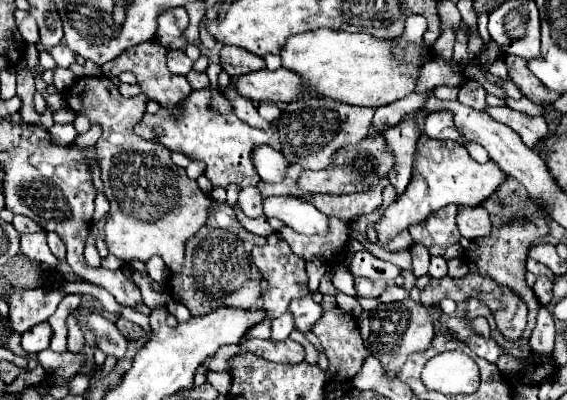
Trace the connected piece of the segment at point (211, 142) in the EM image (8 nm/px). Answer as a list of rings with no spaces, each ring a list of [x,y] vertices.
[[[209,88],[191,92],[183,106],[183,112],[185,112],[183,120],[179,120],[179,122],[169,118],[169,114],[165,110],[159,110],[157,114],[145,114],[142,120],[136,124],[135,133],[145,140],[153,140],[155,138],[153,128],[161,126],[165,130],[165,136],[159,138],[161,144],[167,146],[171,152],[181,152],[181,154],[189,156],[191,160],[203,160],[207,164],[205,176],[211,180],[213,186],[219,186],[219,188],[227,188],[229,184],[235,184],[239,188],[257,186],[261,182],[261,178],[253,166],[251,152],[261,144],[281,150],[277,122],[273,122],[273,126],[269,130],[257,130],[257,128],[243,124],[233,112],[217,114],[217,110],[213,110],[213,104],[211,104]]]

